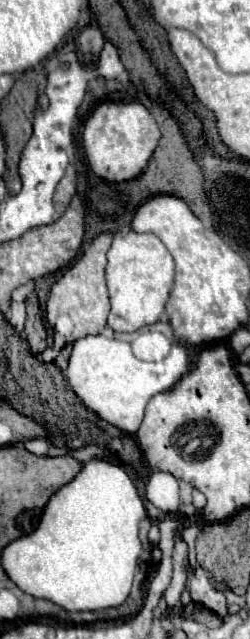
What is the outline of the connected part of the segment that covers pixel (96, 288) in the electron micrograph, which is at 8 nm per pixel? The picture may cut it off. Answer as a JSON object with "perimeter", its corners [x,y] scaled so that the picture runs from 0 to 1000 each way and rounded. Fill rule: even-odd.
{"perimeter":[[[412,363],[396,366],[356,388],[332,394],[332,401],[268,423],[236,441],[204,451],[196,469],[188,469],[188,504],[220,516],[220,548],[236,551],[268,535],[300,535],[348,523],[396,523],[428,510],[428,495],[444,485],[436,476],[436,457],[420,441],[420,416],[428,416],[428,388],[444,385],[452,366]]]}

